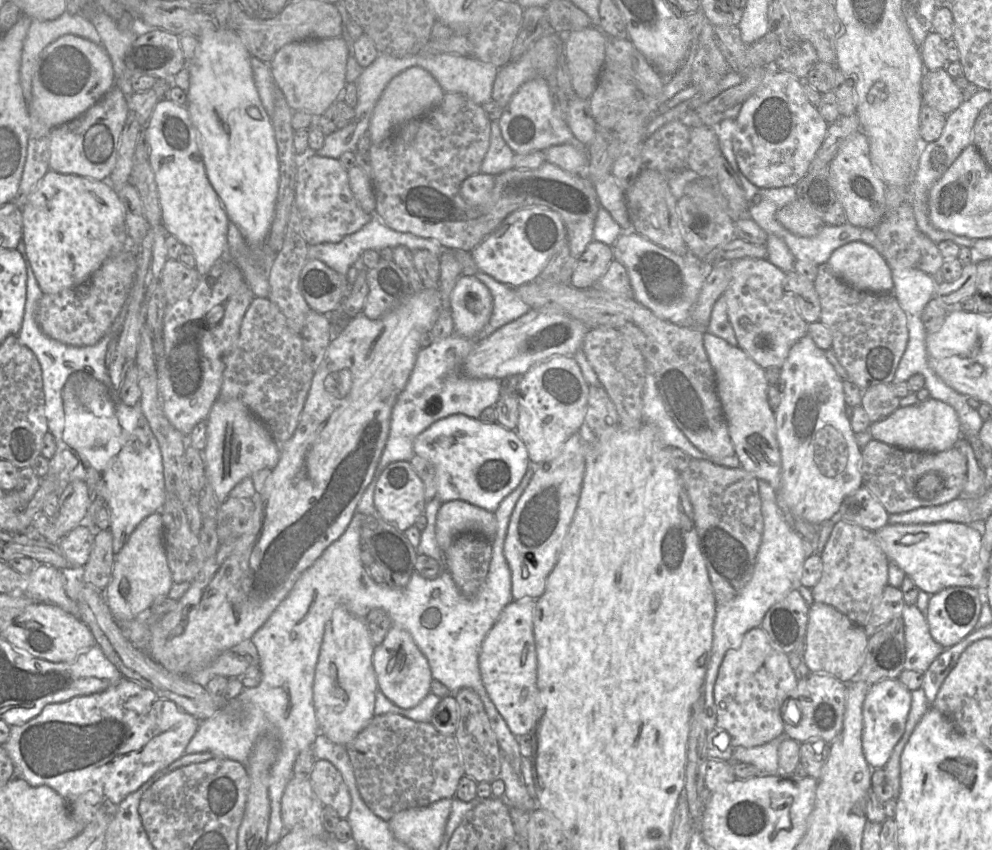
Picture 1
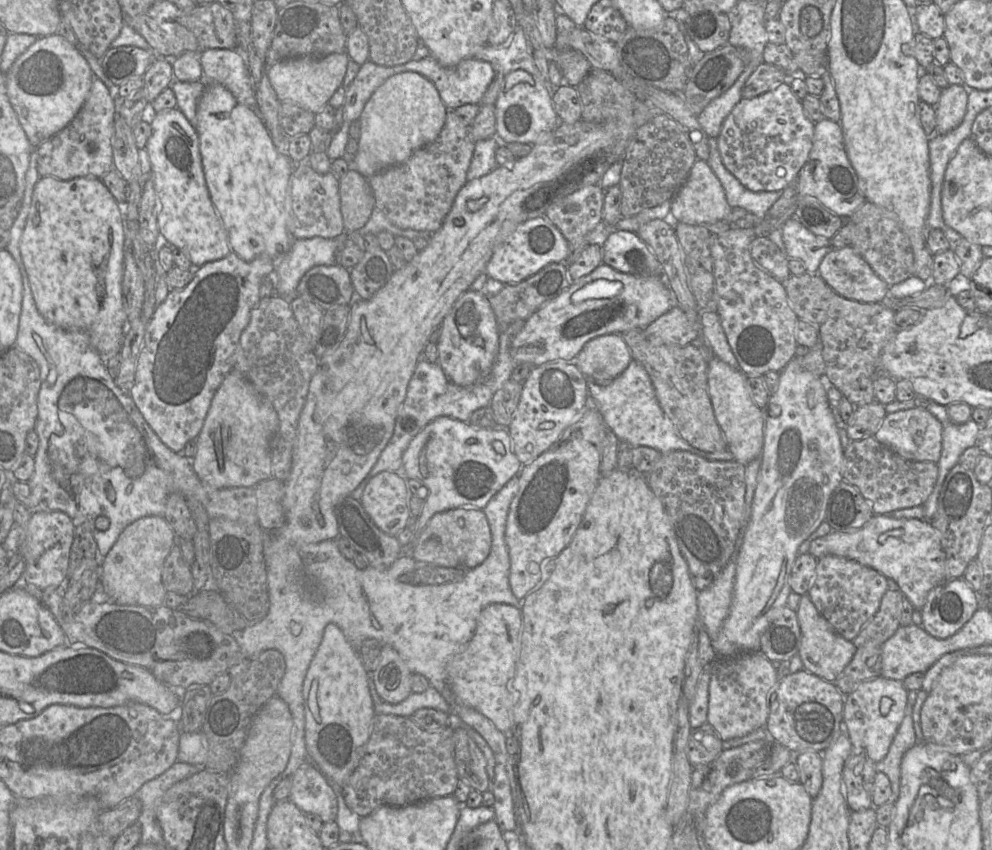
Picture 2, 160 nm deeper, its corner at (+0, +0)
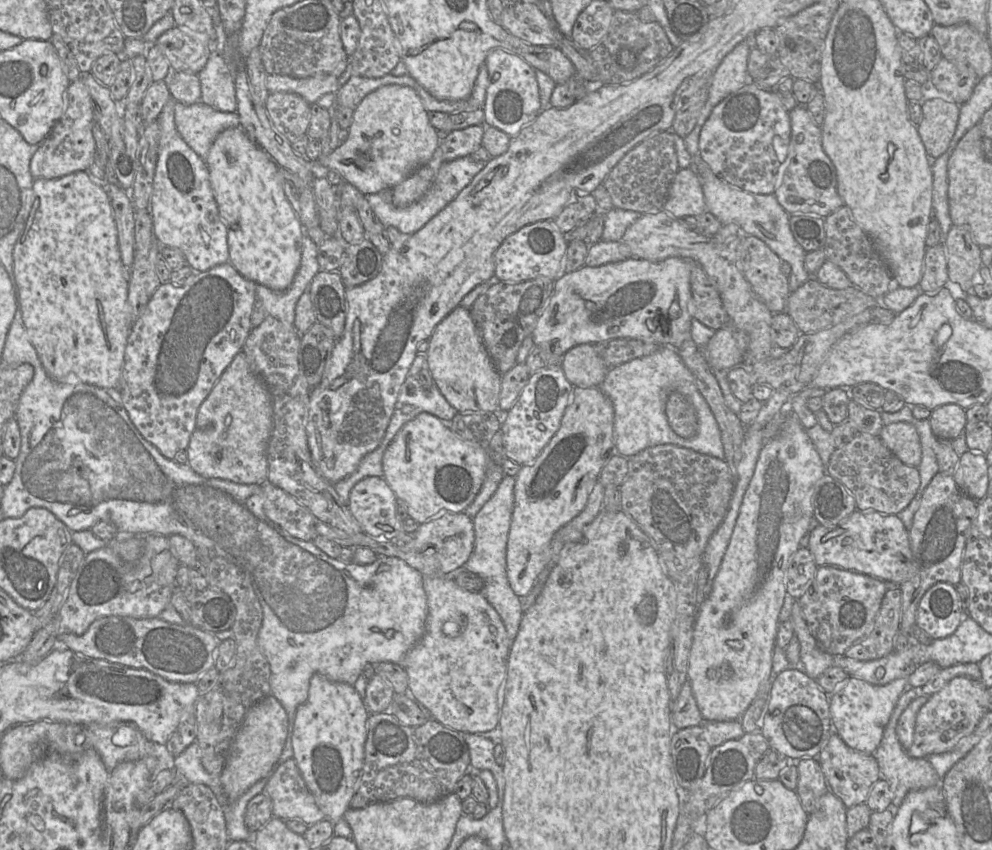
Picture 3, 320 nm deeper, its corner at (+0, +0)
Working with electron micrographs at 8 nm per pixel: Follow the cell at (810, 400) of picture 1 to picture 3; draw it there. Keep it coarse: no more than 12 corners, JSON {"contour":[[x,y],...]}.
{"contour":[[798,417],[760,451],[687,676],[705,722],[774,676],[786,569],[826,467]]}

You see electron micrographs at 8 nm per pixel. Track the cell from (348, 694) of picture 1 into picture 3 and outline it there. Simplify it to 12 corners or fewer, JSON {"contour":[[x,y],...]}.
{"contour":[[311,677],[293,758],[325,819],[349,809],[369,716],[354,685]]}

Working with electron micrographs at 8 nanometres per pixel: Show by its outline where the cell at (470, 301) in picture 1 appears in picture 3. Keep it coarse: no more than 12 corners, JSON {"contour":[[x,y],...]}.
{"contour":[[470,310],[428,339],[426,365],[458,413],[499,412],[502,374]]}

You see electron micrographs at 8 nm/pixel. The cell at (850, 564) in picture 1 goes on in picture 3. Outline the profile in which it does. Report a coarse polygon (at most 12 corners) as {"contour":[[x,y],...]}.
{"contour":[[817,567],[797,601],[819,646],[842,656],[869,632],[881,579]]}

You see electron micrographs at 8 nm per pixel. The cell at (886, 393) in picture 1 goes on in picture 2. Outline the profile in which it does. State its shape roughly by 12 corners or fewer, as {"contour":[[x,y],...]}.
{"contour":[[874,400],[855,406],[845,431],[852,441],[873,436],[887,415]]}

